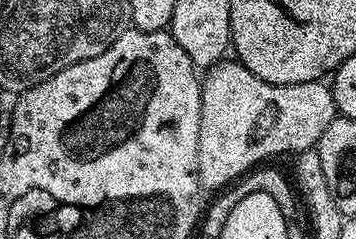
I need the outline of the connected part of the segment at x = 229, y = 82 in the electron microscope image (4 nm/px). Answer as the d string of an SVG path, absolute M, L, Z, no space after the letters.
M228 58L207 69L200 85L202 118L198 130L198 170L201 189L223 189L261 162L283 152L315 149L326 126L338 113L327 83L315 80L282 86L262 82L246 66Z

